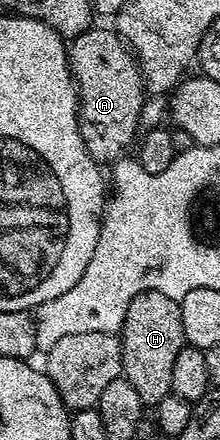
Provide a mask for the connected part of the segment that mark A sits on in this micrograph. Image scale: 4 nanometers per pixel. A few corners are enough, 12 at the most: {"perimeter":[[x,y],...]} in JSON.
{"perimeter":[[113,30],[68,47],[95,163],[135,142],[143,68]]}

